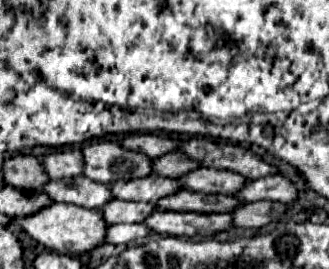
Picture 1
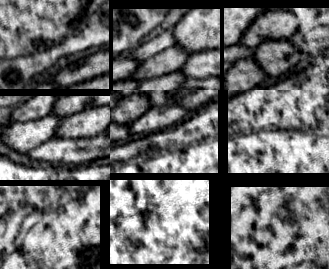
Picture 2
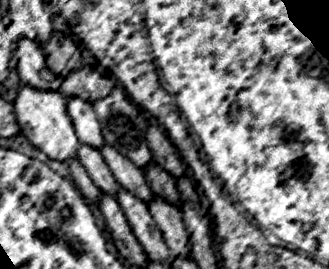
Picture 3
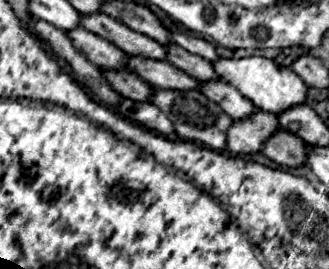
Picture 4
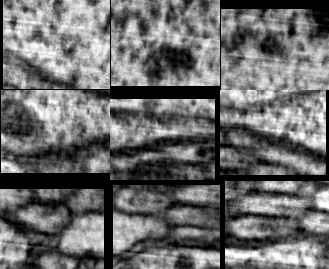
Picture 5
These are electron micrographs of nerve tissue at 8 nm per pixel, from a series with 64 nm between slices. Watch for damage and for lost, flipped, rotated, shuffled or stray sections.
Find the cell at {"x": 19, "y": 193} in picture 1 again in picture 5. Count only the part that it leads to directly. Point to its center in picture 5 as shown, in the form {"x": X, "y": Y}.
{"x": 52, "y": 220}

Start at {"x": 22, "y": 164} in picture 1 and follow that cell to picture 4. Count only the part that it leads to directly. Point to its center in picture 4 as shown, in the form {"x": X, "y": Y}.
{"x": 286, "y": 148}

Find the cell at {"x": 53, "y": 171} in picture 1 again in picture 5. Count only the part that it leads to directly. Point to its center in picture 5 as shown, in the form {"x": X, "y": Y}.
{"x": 102, "y": 168}

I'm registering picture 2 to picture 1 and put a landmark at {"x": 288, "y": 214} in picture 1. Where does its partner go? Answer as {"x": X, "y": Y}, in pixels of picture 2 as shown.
{"x": 20, "y": 113}

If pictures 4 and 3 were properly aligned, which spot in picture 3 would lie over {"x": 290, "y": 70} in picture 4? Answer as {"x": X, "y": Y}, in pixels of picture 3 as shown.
{"x": 24, "y": 129}

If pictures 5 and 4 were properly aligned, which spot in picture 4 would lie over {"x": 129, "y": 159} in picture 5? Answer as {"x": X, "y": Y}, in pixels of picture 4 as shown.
{"x": 200, "y": 135}

